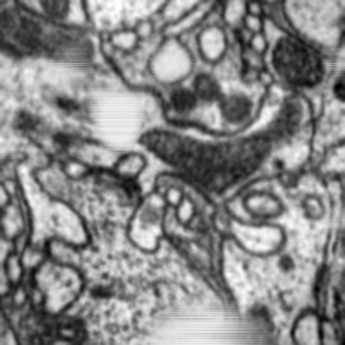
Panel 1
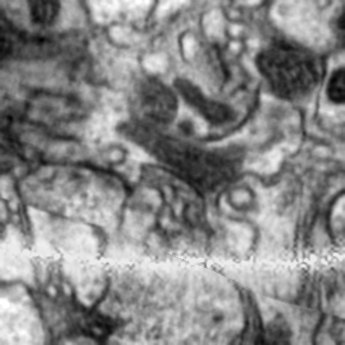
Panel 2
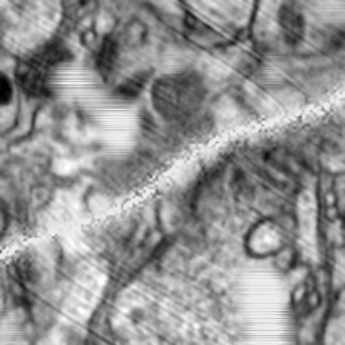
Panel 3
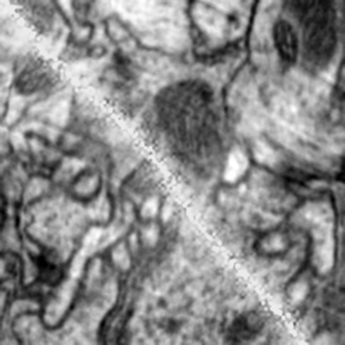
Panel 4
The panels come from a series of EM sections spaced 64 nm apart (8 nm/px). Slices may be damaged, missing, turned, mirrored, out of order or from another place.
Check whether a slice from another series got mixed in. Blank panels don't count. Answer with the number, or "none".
none

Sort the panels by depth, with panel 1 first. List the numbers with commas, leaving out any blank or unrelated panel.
1, 2, 3, 4

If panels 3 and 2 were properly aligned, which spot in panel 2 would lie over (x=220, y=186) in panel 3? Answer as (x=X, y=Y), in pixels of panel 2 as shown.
(x=97, y=182)

